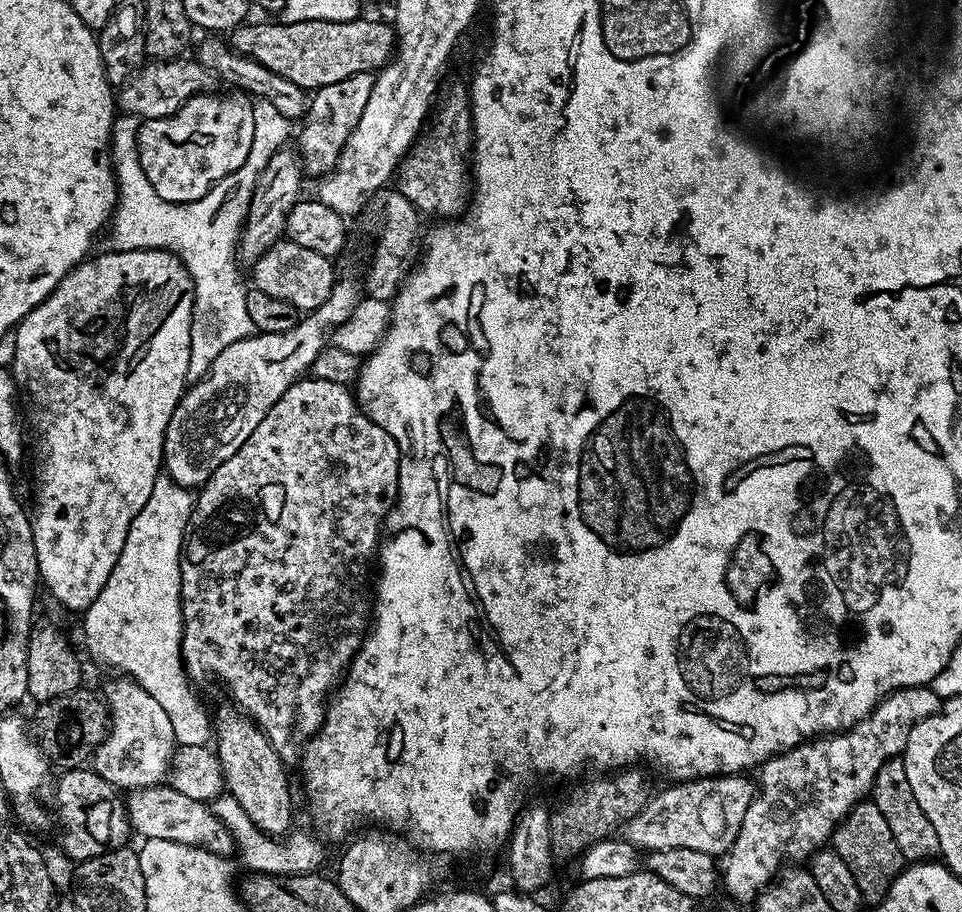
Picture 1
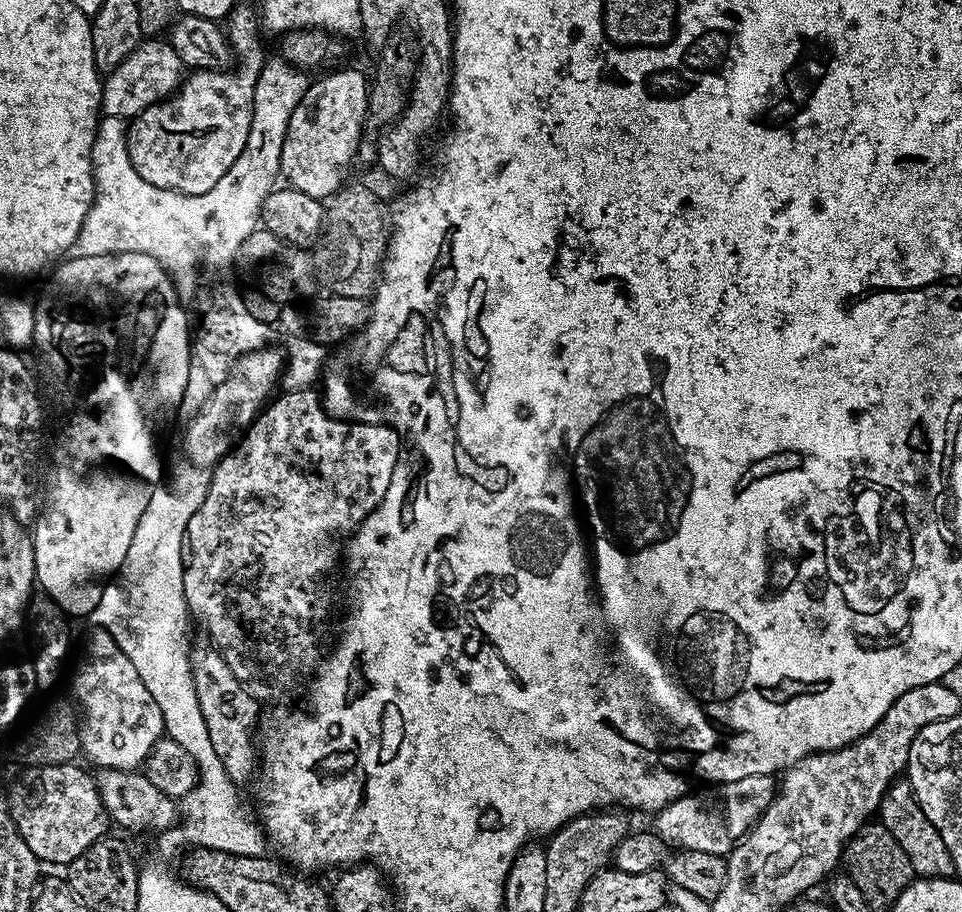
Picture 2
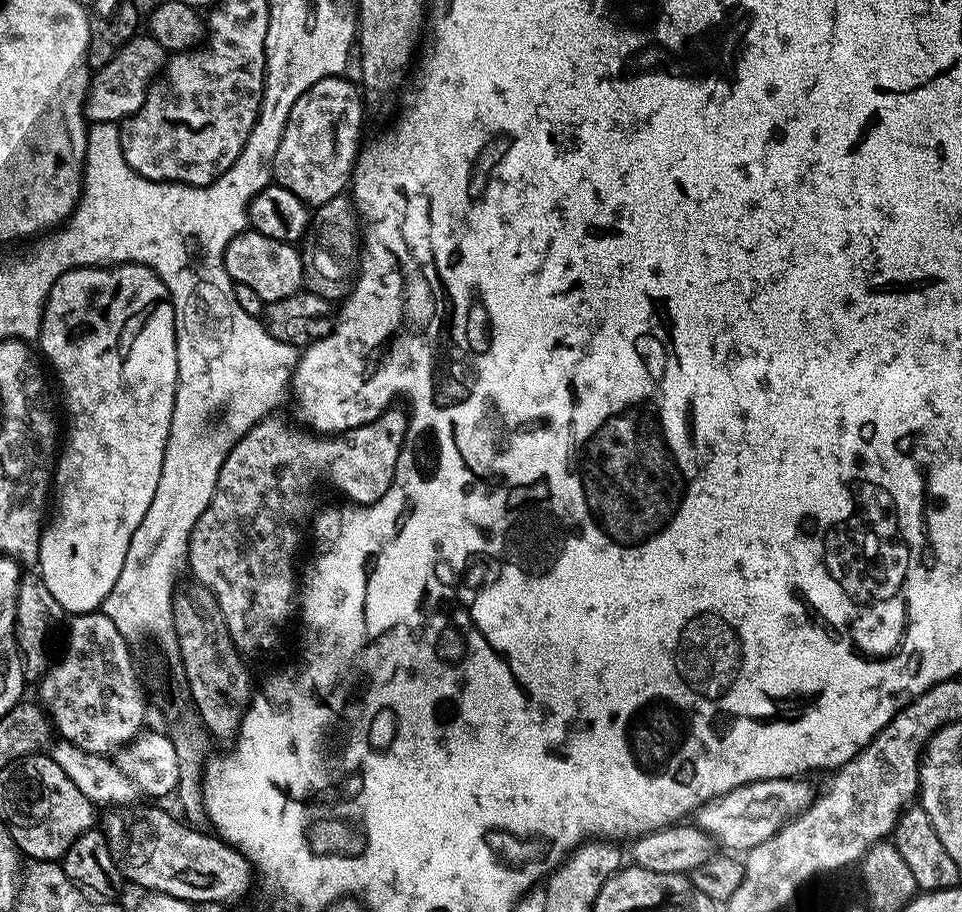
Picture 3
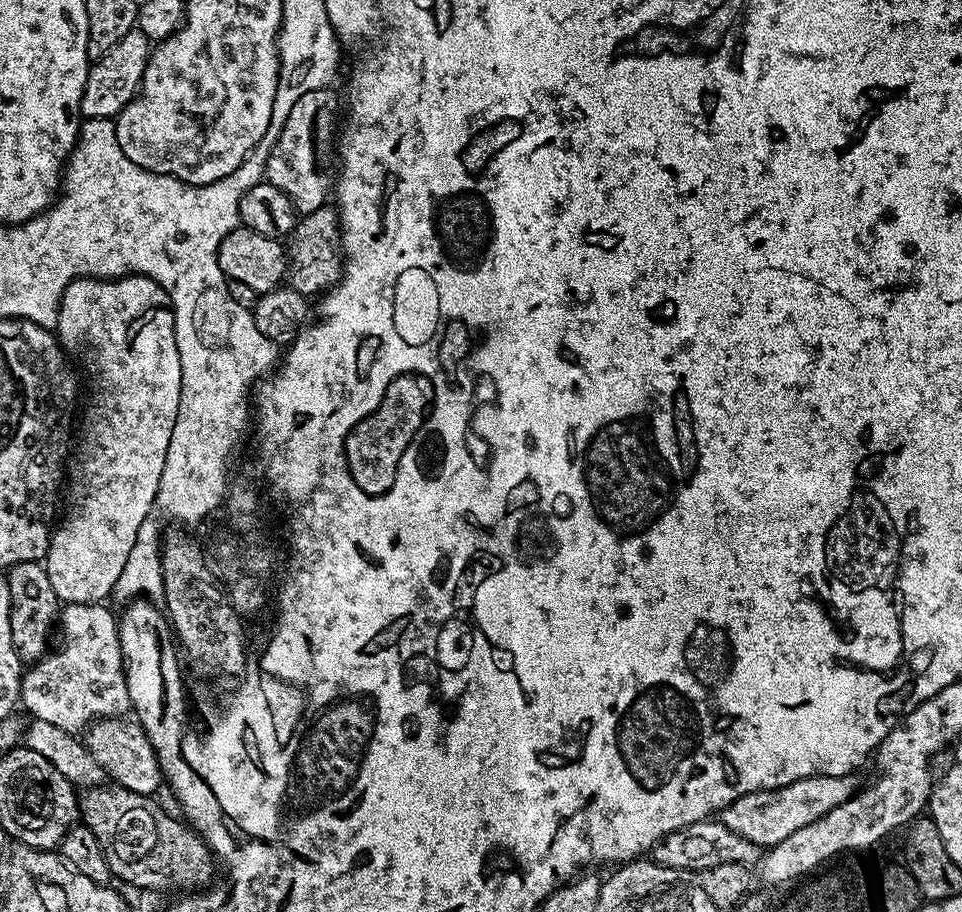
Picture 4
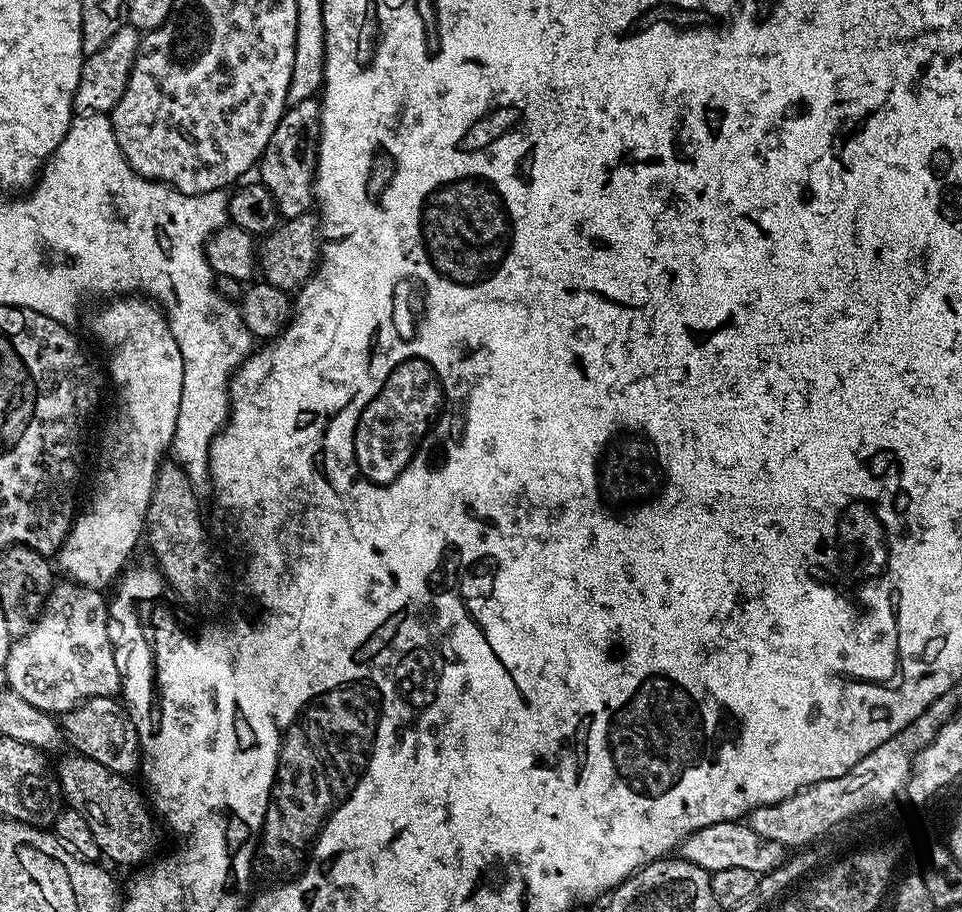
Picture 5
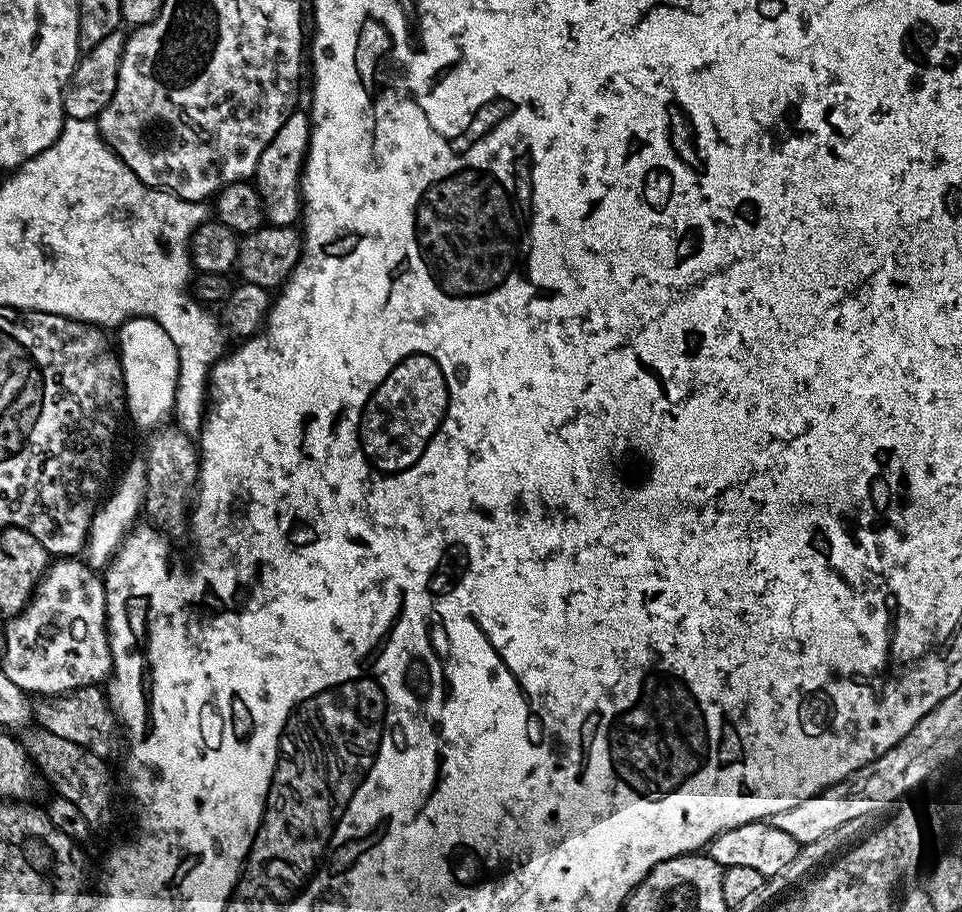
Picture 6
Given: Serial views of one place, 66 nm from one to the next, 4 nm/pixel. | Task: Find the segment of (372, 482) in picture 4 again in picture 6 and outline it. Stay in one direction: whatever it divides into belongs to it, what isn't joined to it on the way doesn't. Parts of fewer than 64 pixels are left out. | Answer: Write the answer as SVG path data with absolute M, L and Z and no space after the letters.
M432 356L403 357L392 365L384 381L377 386L376 395L369 396L364 407L360 418L360 445L364 447L364 455L384 474L398 474L407 468L415 468L447 412L448 380L442 374L440 364L434 362Z

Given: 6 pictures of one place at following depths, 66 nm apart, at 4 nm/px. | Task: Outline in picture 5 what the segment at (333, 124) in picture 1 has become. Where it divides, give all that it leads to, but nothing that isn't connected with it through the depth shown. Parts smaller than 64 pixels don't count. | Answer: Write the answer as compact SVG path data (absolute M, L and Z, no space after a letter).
M309 98L300 100L297 104L289 104L284 109L278 126L274 126L274 134L270 134L270 142L266 142L266 150L261 154L258 165L259 183L270 190L276 209L284 220L298 218L298 214L306 214L313 207L312 182L316 178L319 142L319 99Z

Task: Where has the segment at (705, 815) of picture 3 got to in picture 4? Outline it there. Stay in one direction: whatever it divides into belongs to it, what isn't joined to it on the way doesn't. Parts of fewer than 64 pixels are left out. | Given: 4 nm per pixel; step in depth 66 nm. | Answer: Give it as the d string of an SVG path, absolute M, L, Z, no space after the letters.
M856 774L811 776L802 778L798 782L790 782L781 788L746 794L724 808L722 822L730 830L734 830L734 834L742 834L742 838L767 850L778 842L782 842L782 838L790 838L794 830L802 830L802 826L810 826L810 822L818 822L818 818L830 814L834 806L842 806L842 802L856 795L861 787L858 777L859 775Z

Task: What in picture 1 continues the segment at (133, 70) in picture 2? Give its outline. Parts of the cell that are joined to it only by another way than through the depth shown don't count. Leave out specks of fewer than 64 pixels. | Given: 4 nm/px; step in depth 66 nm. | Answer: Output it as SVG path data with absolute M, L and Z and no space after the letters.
M194 58L152 60L119 85L118 108L121 113L140 117L141 121L166 118L177 112L191 96L207 93L211 84L214 84L212 73L206 71Z

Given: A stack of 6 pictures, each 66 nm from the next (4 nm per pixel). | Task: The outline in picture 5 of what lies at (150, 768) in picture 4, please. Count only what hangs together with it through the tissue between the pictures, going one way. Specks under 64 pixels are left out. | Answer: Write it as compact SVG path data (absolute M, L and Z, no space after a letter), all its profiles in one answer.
M96 696L77 705L71 712L65 713L60 720L67 745L75 750L77 755L90 758L106 766L108 770L114 770L120 775L133 775L133 771L139 769L140 739L137 727L129 718L123 705L111 696Z

